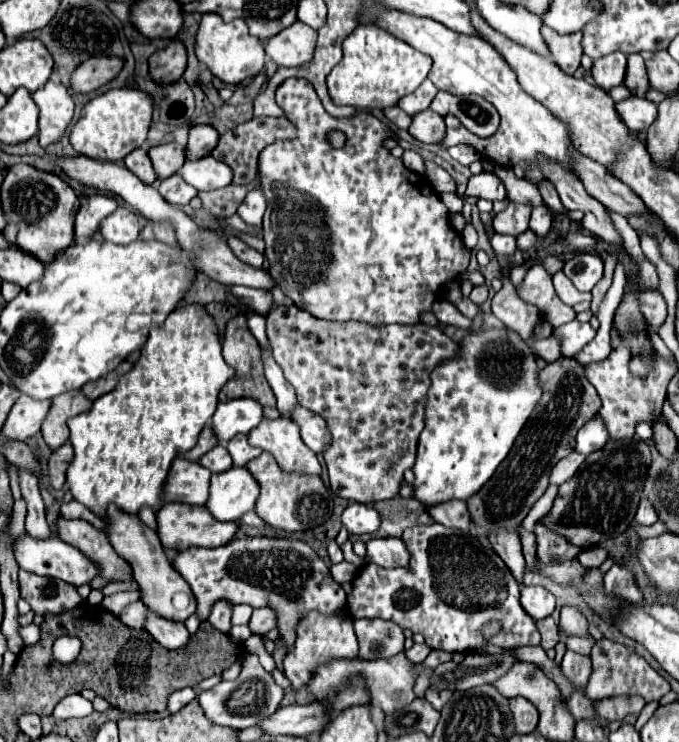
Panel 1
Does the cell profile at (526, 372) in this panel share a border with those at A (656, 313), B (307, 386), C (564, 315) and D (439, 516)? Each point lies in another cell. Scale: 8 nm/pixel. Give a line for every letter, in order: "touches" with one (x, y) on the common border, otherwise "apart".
A: apart
B: touches (426, 403)
C: apart
D: touches (446, 501)

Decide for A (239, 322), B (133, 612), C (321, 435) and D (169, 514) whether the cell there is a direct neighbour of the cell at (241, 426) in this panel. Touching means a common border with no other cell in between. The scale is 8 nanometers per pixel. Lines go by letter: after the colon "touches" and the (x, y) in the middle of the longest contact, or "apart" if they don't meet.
A: touches (241, 397)
B: apart
C: apart
D: apart

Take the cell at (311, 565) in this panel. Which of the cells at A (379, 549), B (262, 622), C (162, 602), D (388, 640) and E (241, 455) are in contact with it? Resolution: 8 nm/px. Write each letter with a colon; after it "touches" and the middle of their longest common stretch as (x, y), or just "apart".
A: apart
B: touches (272, 609)
C: touches (187, 584)
D: apart
E: apart

